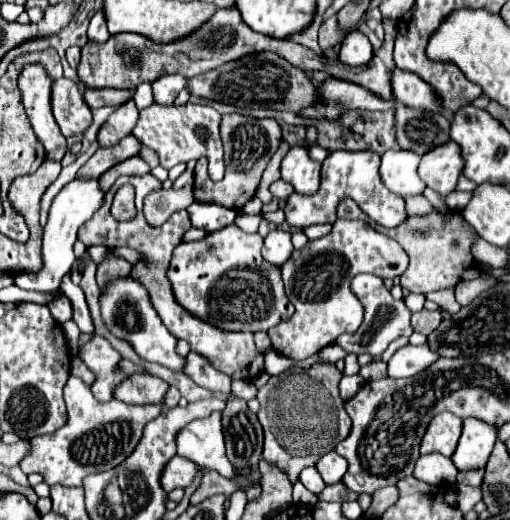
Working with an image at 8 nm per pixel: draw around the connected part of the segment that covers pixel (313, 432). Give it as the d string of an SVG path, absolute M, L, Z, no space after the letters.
M317 363L307 371L293 369L289 373L303 373L307 379L281 379L281 375L271 377L269 383L257 393L261 403L257 417L265 431L263 457L283 469L295 483L305 467L315 465L325 453L333 451L337 443L349 435L351 419L345 413L343 399L339 395L337 385L341 373L335 365Z

